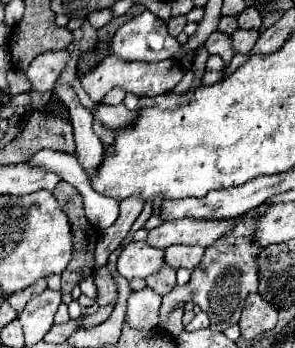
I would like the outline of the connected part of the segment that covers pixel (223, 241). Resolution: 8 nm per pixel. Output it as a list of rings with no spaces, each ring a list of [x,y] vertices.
[[[243,218],[231,232],[227,232],[217,242],[213,242],[205,250],[201,264],[193,270],[189,284],[175,286],[173,292],[163,298],[161,314],[167,316],[177,308],[177,304],[193,302],[203,312],[213,314],[213,330],[225,332],[229,326],[237,324],[241,318],[245,296],[249,296],[251,292],[257,292],[257,286],[259,286],[257,258],[263,248],[255,248],[255,244],[251,244],[251,232],[255,232],[257,222],[259,222],[257,218]]]

